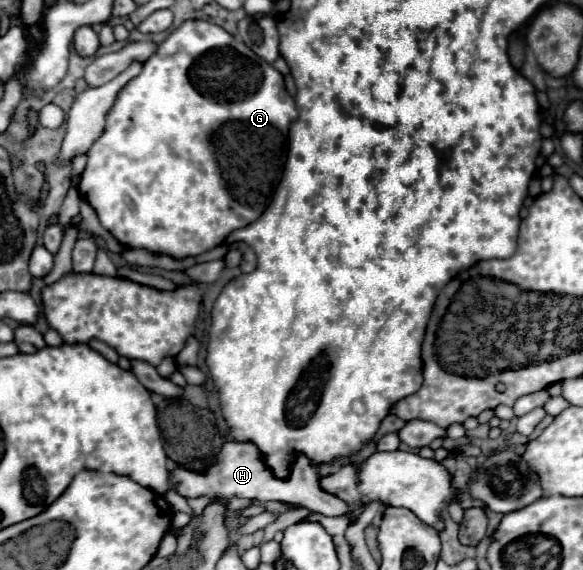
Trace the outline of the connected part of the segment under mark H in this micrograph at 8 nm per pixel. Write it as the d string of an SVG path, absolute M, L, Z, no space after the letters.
M225 442L223 450L217 456L217 462L205 474L177 468L175 474L169 478L169 482L171 482L171 488L175 488L181 496L187 496L187 498L221 496L221 498L229 500L229 498L241 496L241 498L253 498L259 502L279 500L279 502L303 506L303 508L307 508L311 512L319 512L323 516L345 516L351 510L351 506L347 506L337 496L331 496L325 490L321 490L315 480L315 472L317 472L315 464L305 454L299 452L289 466L289 476L277 478L273 474L273 470L265 464L265 456L255 444L251 444L251 442Z

